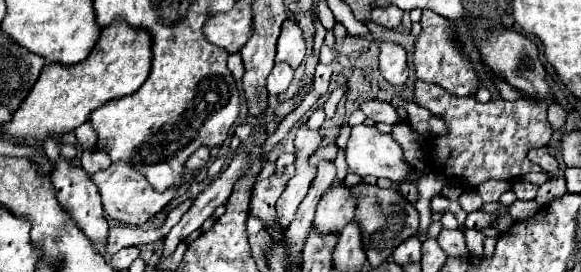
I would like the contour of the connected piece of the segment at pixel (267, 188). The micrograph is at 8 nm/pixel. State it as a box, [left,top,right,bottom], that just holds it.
[251,166,295,226]

